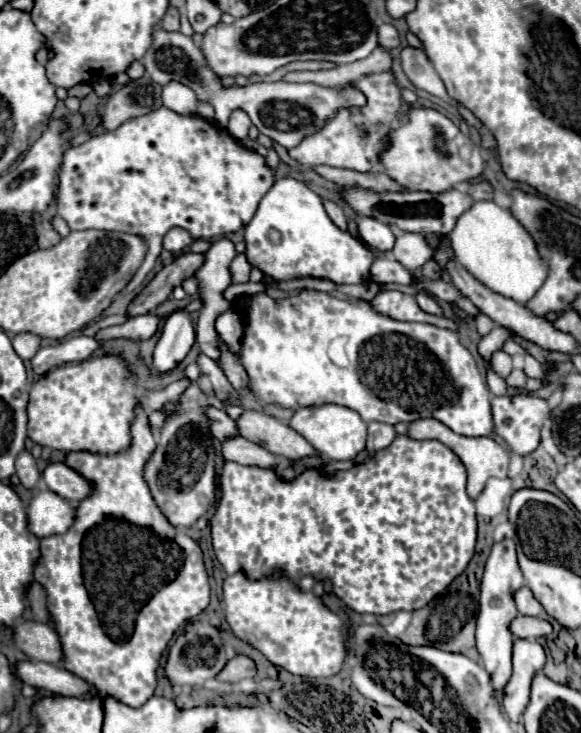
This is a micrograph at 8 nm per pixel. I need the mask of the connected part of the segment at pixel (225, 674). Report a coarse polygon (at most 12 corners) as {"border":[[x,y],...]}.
{"border":[[238,655],[216,675],[224,683],[238,683],[256,675],[254,661]]}

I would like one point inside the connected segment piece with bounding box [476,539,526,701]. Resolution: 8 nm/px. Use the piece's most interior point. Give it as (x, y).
(502, 576)

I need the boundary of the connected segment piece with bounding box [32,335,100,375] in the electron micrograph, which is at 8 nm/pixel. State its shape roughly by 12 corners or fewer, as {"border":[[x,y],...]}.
{"border":[[84,335],[42,347],[32,357],[36,375],[88,359],[100,343]]}

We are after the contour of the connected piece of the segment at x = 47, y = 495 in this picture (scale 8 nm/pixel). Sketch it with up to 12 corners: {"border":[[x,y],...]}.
{"border":[[50,489],[36,491],[26,513],[40,539],[66,533],[76,507]]}

